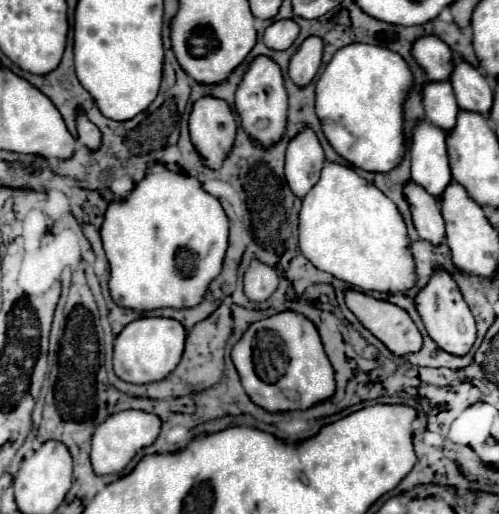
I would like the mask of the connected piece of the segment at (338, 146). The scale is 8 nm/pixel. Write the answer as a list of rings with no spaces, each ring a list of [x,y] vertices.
[[[349,44],[337,50],[317,82],[317,116],[329,144],[353,166],[389,172],[403,158],[403,100],[413,76],[407,62],[381,46]]]

